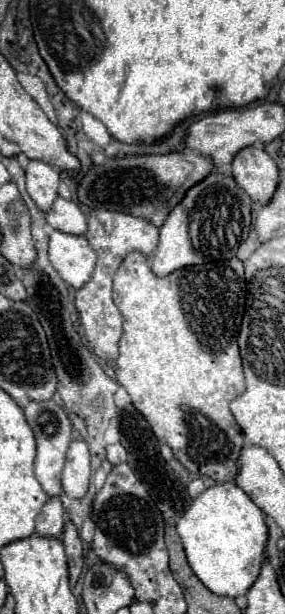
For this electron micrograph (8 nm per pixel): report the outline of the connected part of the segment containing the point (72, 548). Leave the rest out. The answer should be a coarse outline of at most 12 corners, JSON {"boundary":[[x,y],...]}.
{"boundary":[[68,521],[62,535],[66,547],[70,585],[82,571],[82,541]]}

